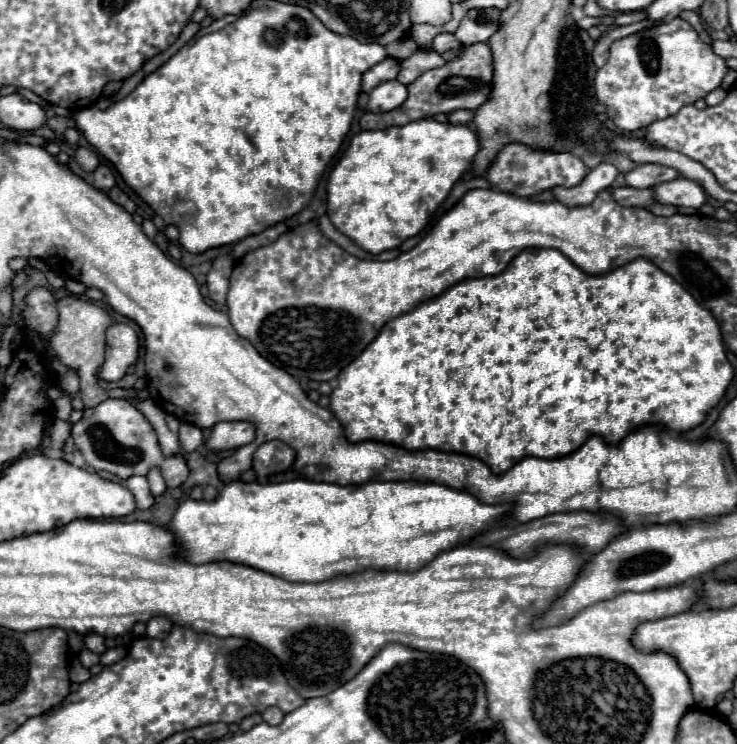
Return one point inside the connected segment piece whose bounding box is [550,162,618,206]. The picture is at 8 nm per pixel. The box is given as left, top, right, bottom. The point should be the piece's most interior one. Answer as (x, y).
(599, 178)

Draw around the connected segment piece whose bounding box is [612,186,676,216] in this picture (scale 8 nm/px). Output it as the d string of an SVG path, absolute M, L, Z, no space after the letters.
M622 186L622 188L614 188L612 194L614 194L616 202L622 204L622 206L646 208L646 210L650 210L650 212L656 214L656 216L672 216L672 214L676 214L676 206L658 202L658 200L654 198L654 192L652 192L650 188L646 188L646 190L636 190L636 188Z

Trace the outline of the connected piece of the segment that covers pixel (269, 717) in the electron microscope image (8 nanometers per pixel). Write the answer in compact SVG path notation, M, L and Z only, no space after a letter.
M270 706L270 708L266 708L266 710L262 712L262 720L264 720L266 724L270 724L270 726L278 726L278 724L284 720L284 714L282 714L280 708Z

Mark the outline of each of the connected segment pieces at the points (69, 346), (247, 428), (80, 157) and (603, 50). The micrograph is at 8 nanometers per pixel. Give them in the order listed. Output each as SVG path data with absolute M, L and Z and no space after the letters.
M66 296L58 300L58 326L52 330L52 334L48 336L50 348L54 352L54 356L70 370L74 370L80 378L80 392L84 394L84 404L86 406L96 406L98 402L102 402L104 398L124 398L126 394L136 396L134 390L102 390L98 386L98 370L102 366L104 360L104 332L110 326L110 316L96 304L92 304L90 300L82 300L76 296Z
M218 422L212 428L212 434L206 442L206 448L212 452L234 450L244 444L250 444L256 436L256 426L252 422Z
M78 148L76 154L74 154L74 160L76 160L78 166L80 166L82 170L86 170L86 172L94 172L94 170L98 168L98 164L100 164L96 152L92 152L90 148Z
M642 20L642 22L636 22L636 24L630 24L630 26L616 26L614 30L606 30L602 32L602 36L596 40L596 46L594 46L594 52L592 52L592 60L594 60L594 66L602 66L606 64L606 56L608 56L608 48L614 40L620 40L628 34L634 34L634 32L640 32L644 28L652 28L660 22L656 20Z

